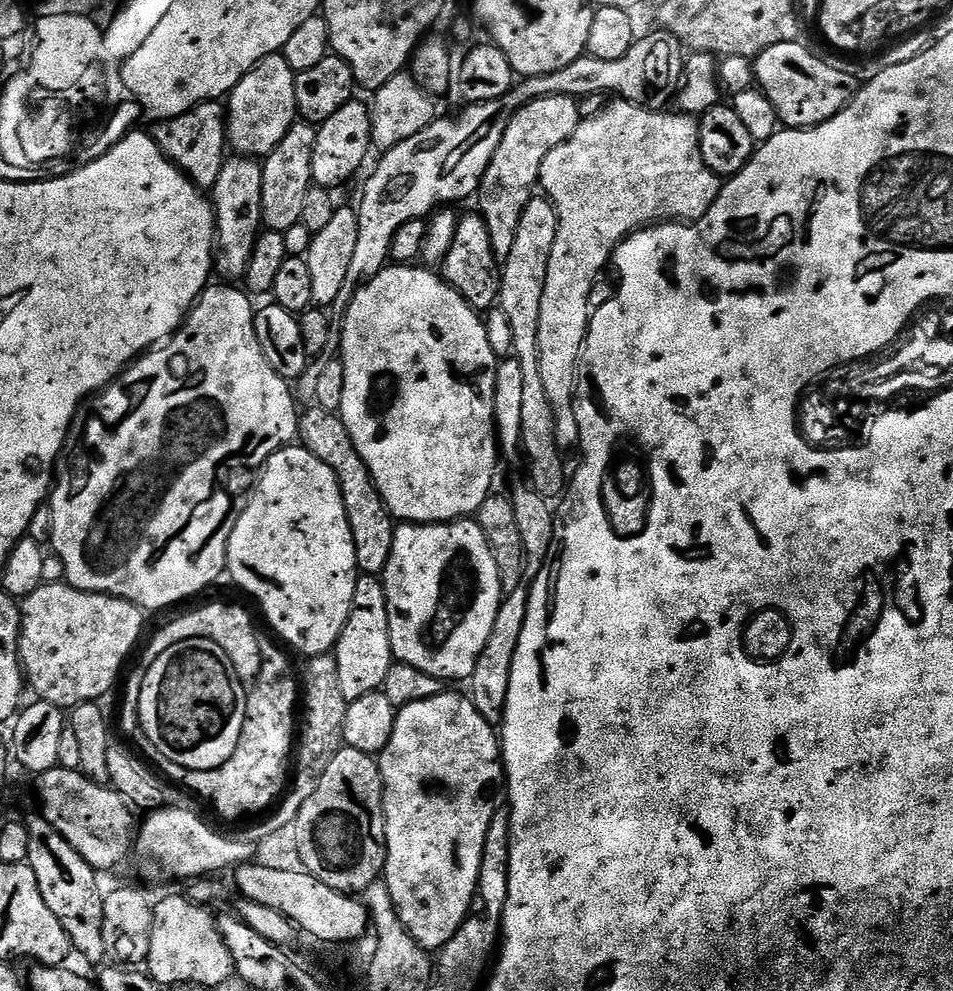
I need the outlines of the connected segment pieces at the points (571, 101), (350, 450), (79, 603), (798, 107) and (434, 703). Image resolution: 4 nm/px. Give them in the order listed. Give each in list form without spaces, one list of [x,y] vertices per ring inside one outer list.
[[[551,96],[545,100],[535,100],[517,112],[510,126],[506,126],[506,134],[488,173],[482,178],[478,193],[478,212],[490,230],[494,254],[501,262],[508,260],[510,250],[514,250],[514,238],[522,222],[522,210],[526,210],[537,191],[542,162],[546,162],[546,156],[578,130],[582,113],[576,104],[579,103],[575,96]]]
[[[319,406],[309,407],[305,412],[308,413],[300,416],[299,443],[309,448],[319,460],[326,462],[330,470],[334,470],[336,481],[340,483],[342,502],[346,506],[346,514],[354,538],[357,569],[365,576],[379,577],[383,573],[386,562],[390,562],[390,550],[394,546],[394,534],[397,530],[394,517],[384,505],[370,470],[366,462],[362,462],[339,415]]]
[[[45,582],[40,585],[38,590],[34,590],[29,596],[23,597],[22,615],[20,618],[20,658],[24,666],[24,675],[27,683],[30,685],[31,691],[33,688],[37,692],[35,695],[39,699],[50,702],[59,708],[71,710],[77,708],[79,704],[103,701],[103,696],[115,686],[116,679],[120,676],[120,667],[127,662],[128,655],[135,650],[136,643],[139,642],[140,635],[144,632],[144,619],[146,619],[146,616],[141,609],[137,608],[129,600],[123,600],[117,596],[106,596],[103,592],[83,592],[77,588],[73,588],[67,582],[59,583],[51,584],[51,582]]]
[[[791,40],[772,46],[755,57],[756,84],[761,92],[774,102],[780,123],[788,130],[811,130],[817,124],[824,124],[841,112],[855,98],[858,80],[855,75],[843,72],[815,56],[804,42]]]
[[[441,691],[434,698],[426,698],[422,702],[410,702],[410,706],[399,709],[394,722],[394,734],[390,734],[390,742],[384,751],[379,753],[380,782],[384,790],[384,821],[386,822],[386,846],[388,855],[384,857],[382,879],[388,885],[394,906],[400,915],[400,921],[406,930],[419,942],[425,950],[441,950],[454,937],[459,927],[469,918],[473,911],[472,899],[476,900],[479,889],[479,872],[482,870],[483,847],[486,846],[487,834],[490,833],[491,822],[502,800],[506,788],[504,761],[502,759],[502,740],[497,729],[488,724],[486,718],[475,708],[467,695],[459,696],[456,692]]]

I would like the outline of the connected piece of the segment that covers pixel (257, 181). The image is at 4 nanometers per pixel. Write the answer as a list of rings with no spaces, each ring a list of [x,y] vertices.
[[[239,154],[225,159],[222,174],[211,189],[210,199],[216,209],[216,233],[218,251],[214,256],[214,268],[225,281],[240,282],[248,275],[248,267],[256,246],[256,238],[262,231],[262,178],[264,169],[261,161]]]

